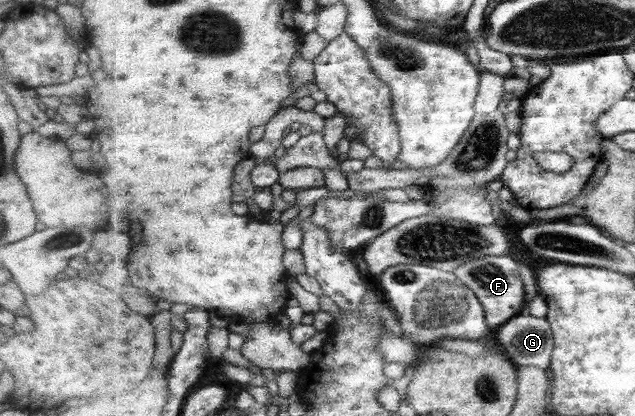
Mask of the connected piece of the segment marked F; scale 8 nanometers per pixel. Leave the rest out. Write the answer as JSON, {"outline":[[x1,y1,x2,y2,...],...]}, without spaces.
{"outline":[[508,254,506,256,489,255,488,257,473,260,453,272,482,301,486,309,486,320,493,329,511,321,515,316,524,313,524,306,526,305,526,285,520,276,519,261,515,261]]}

